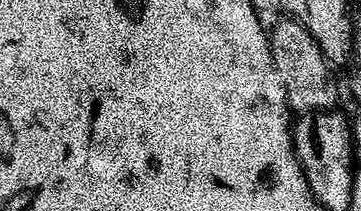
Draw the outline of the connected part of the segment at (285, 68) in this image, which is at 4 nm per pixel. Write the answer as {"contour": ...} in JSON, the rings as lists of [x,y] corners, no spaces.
{"contour":[[[282,17],[272,27],[269,47],[290,111],[311,114],[318,110],[332,110],[338,105],[334,67],[323,56],[319,44],[315,44],[315,36],[311,36],[311,32],[307,32],[307,28],[303,28],[296,18]]]}

